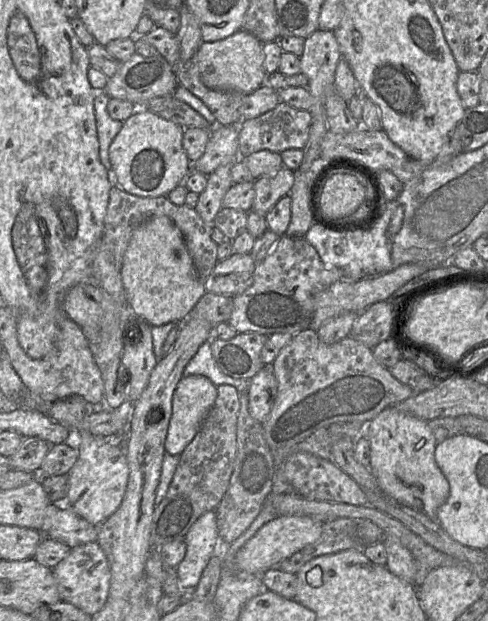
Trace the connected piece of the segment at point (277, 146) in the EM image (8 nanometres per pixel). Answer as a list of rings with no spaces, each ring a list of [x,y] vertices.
[[[280,102],[274,109],[239,123],[239,157],[246,157],[260,150],[281,153],[287,149],[303,149],[308,141],[311,115],[307,110],[296,109]]]

